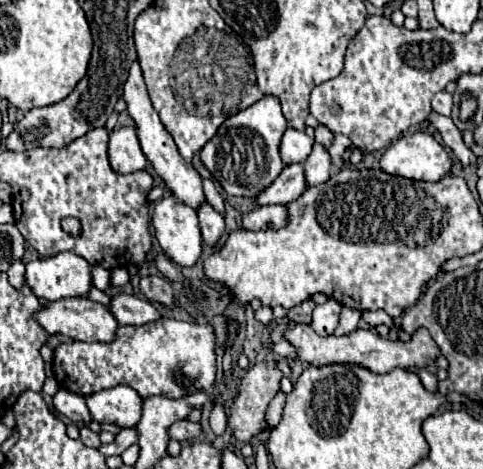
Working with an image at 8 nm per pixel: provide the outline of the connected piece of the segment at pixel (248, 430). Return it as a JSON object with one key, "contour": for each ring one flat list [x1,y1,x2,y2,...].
{"contour":[[257,363,253,365,245,377,241,379,239,395,231,407,231,427,239,441,249,441,255,437,267,423,265,423,265,409,271,399,279,391,281,371,275,363]]}

